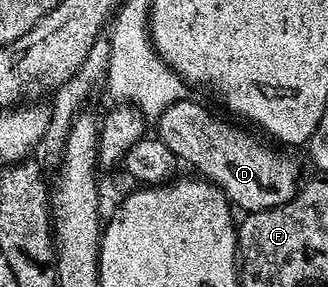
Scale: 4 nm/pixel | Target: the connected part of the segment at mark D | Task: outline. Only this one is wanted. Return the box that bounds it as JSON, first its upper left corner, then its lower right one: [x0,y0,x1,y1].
[156,98,299,213]

